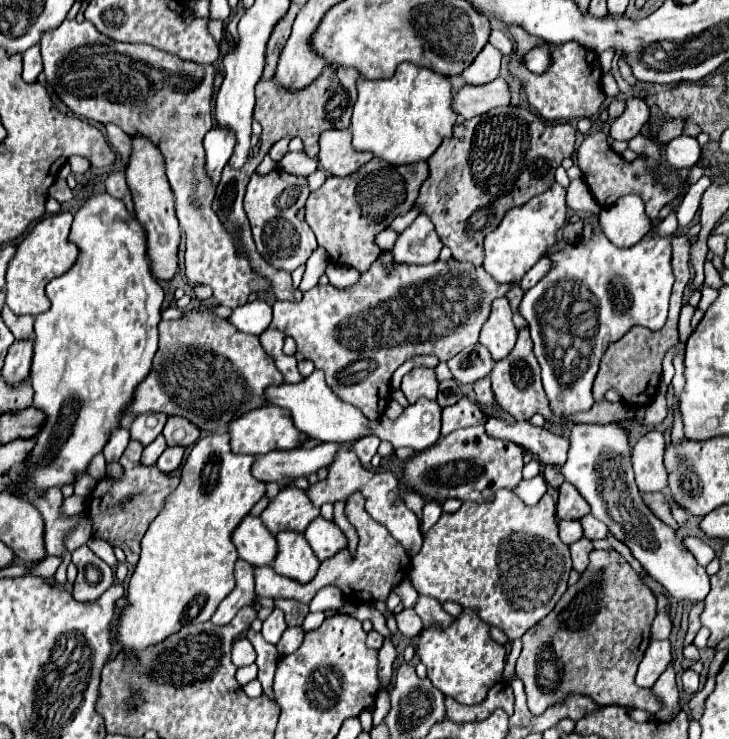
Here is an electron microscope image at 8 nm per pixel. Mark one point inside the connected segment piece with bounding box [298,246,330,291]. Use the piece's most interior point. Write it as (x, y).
(315, 268)

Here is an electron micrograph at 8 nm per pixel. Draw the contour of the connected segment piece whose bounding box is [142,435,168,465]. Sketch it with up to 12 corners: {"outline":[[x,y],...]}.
{"outline":[[158,435],[144,447],[142,463],[156,465],[158,457],[166,449],[164,435]]}

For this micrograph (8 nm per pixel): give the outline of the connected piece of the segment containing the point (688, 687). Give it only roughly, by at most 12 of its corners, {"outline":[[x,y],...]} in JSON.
{"outline":[[684,671],[682,683],[686,693],[700,689],[698,673]]}

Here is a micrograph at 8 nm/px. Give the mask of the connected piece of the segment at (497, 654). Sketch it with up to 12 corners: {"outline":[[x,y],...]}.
{"outline":[[476,611],[422,629],[428,679],[462,705],[482,703],[506,649]]}

